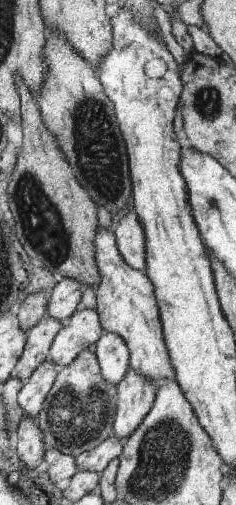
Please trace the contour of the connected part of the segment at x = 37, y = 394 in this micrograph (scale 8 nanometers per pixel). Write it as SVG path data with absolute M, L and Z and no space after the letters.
M46 359L43 364L39 364L33 370L33 374L29 376L27 382L22 384L18 394L19 406L23 408L24 414L36 418L41 412L41 405L47 398L53 382L57 378L58 371L57 364L53 364L53 360L50 359Z

